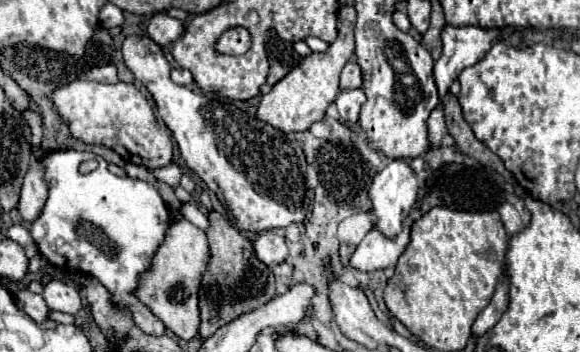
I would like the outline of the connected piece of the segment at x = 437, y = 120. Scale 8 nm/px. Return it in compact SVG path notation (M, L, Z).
M437 108L429 116L429 138L431 138L431 146L433 148L439 146L439 140L441 140L441 136L445 132L447 132L447 128L445 128L445 120L443 120L443 110Z

